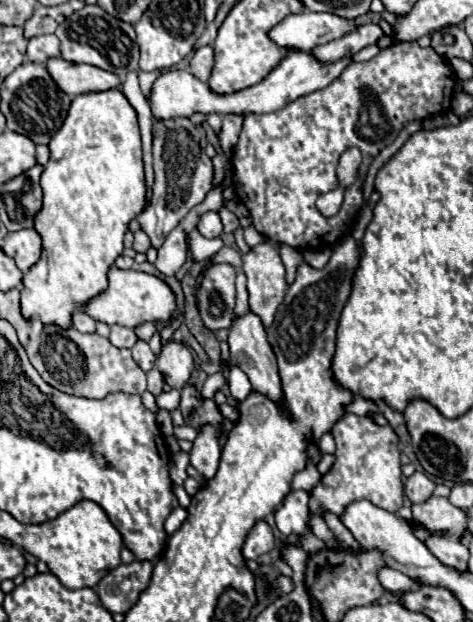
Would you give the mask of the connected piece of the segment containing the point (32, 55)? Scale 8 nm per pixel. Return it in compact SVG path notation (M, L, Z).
M55 34L31 38L27 46L27 56L35 64L45 64L49 58L59 56L59 38Z

